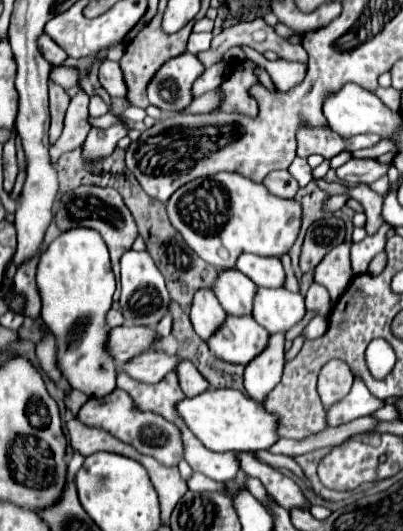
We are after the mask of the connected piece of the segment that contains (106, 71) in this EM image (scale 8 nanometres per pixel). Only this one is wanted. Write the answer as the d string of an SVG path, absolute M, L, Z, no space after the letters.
M106 59L100 63L100 85L112 97L126 97L126 83L122 77L122 69L118 63Z

